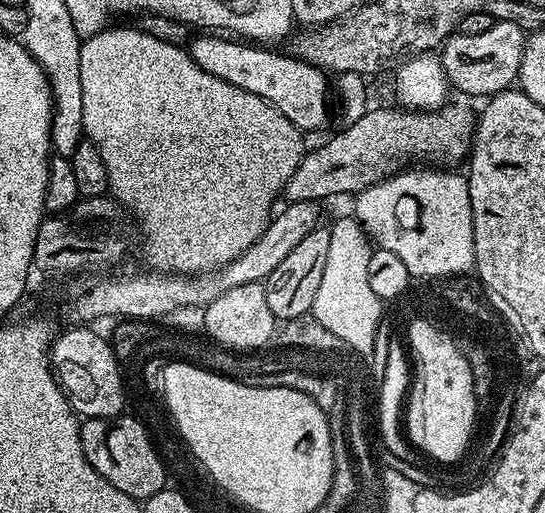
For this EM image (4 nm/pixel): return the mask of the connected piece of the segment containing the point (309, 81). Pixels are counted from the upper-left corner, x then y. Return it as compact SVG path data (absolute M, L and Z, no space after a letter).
M218 33L199 35L202 36L188 44L188 50L191 61L200 65L204 73L212 73L212 77L220 77L220 81L228 81L236 85L236 89L244 89L248 93L256 93L256 97L267 99L303 133L318 131L329 121L330 115L326 112L328 75L322 68L313 67L305 60L295 58L289 53L281 55L278 49L251 45L246 41L235 41Z

